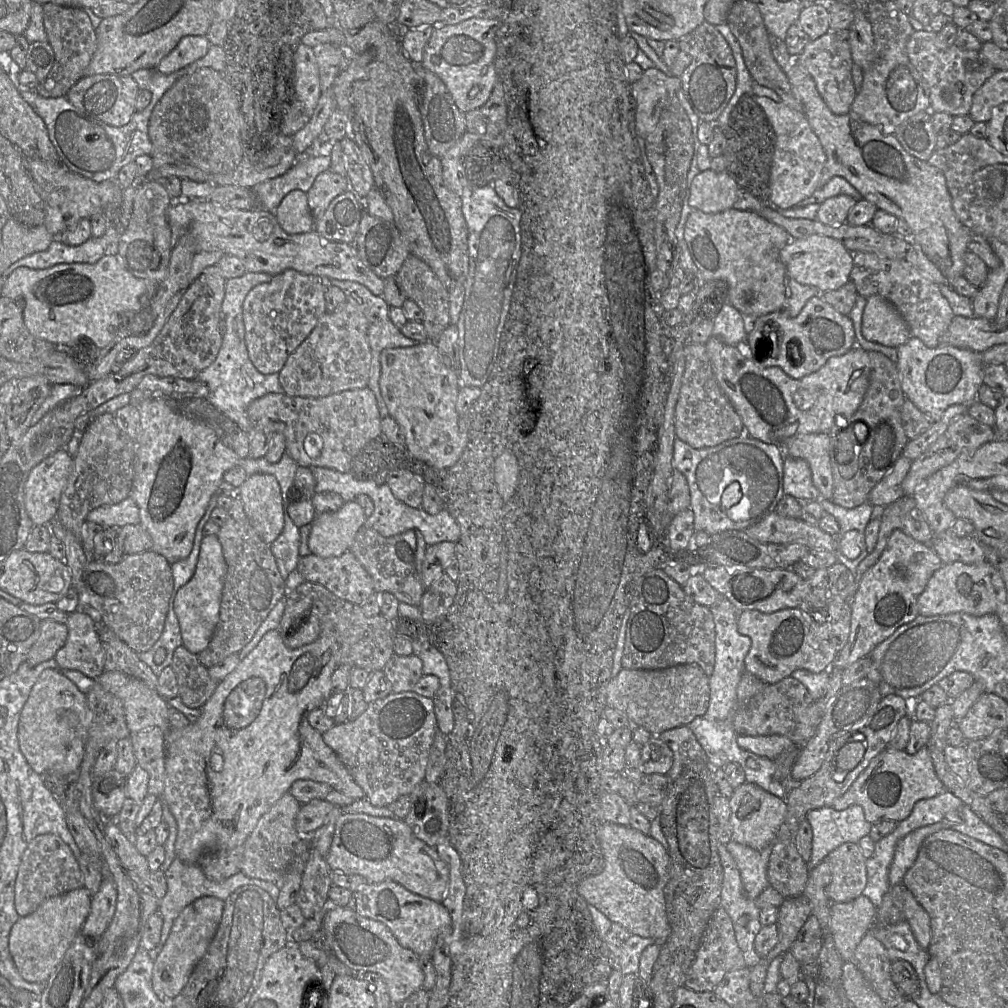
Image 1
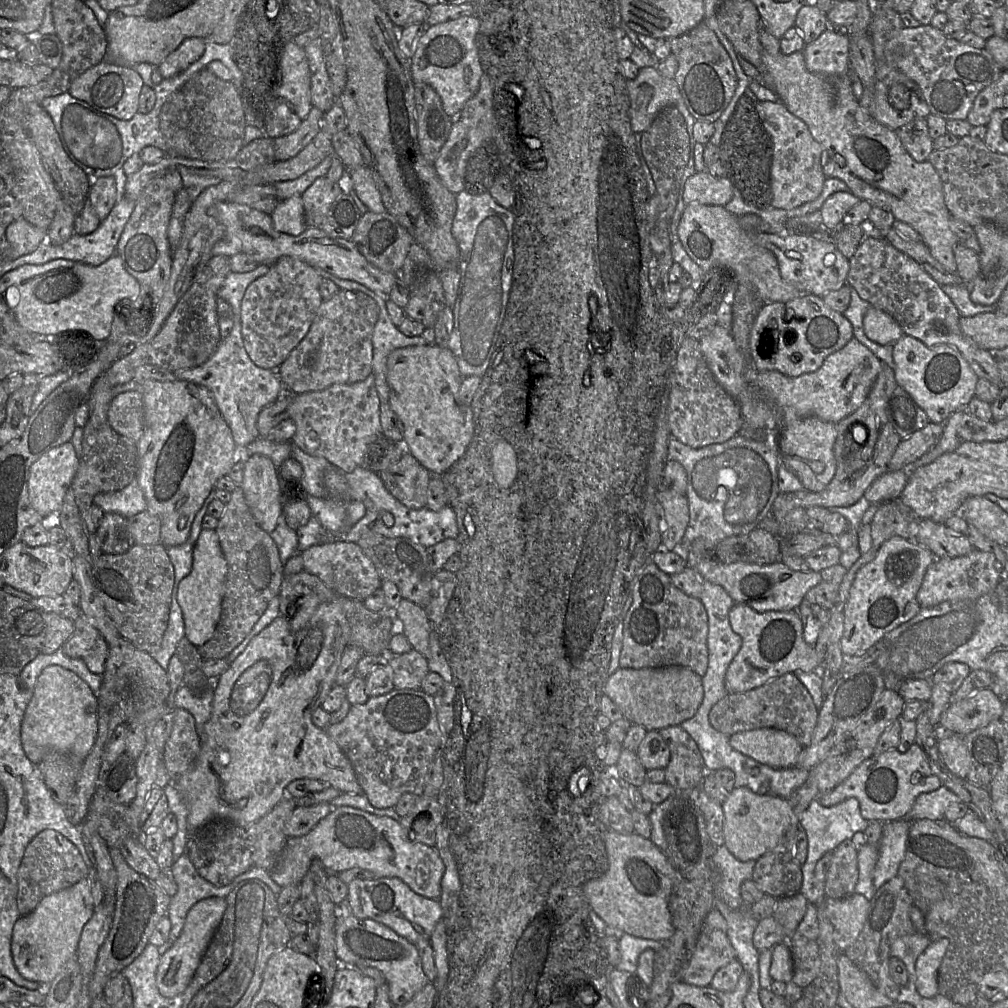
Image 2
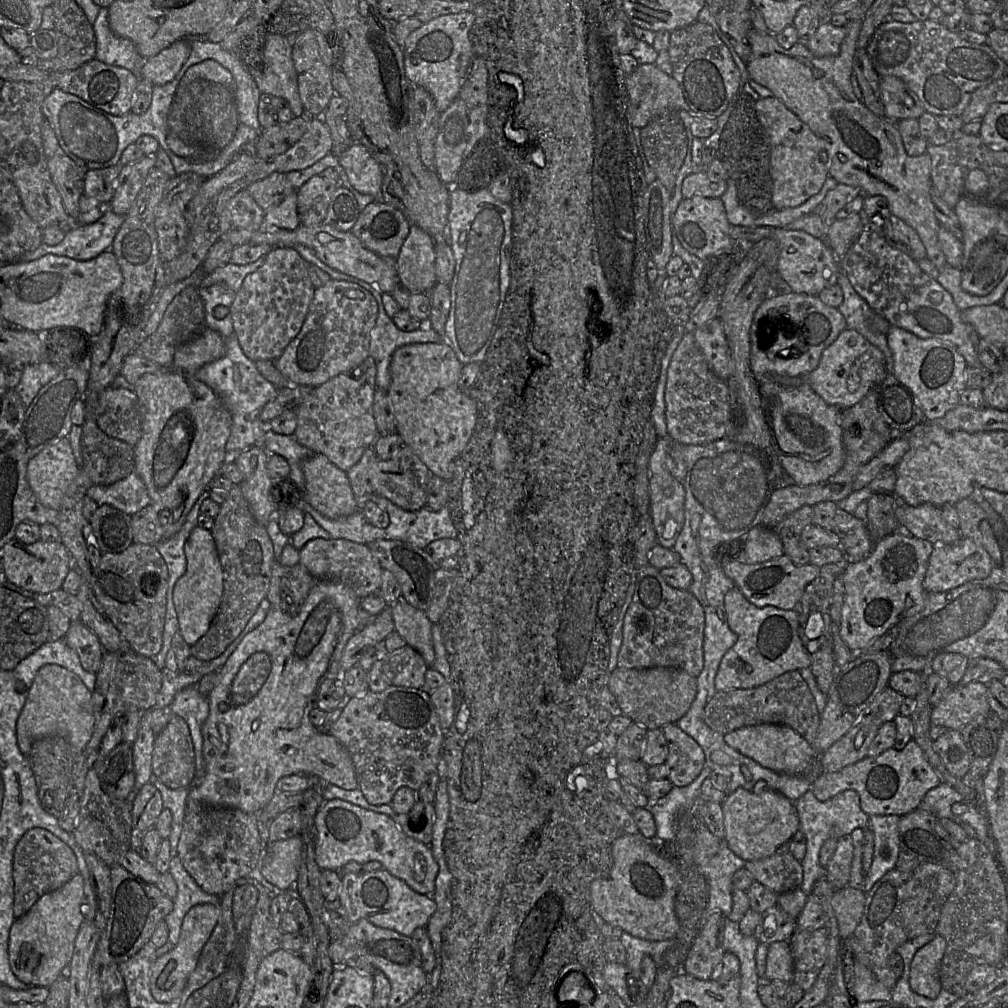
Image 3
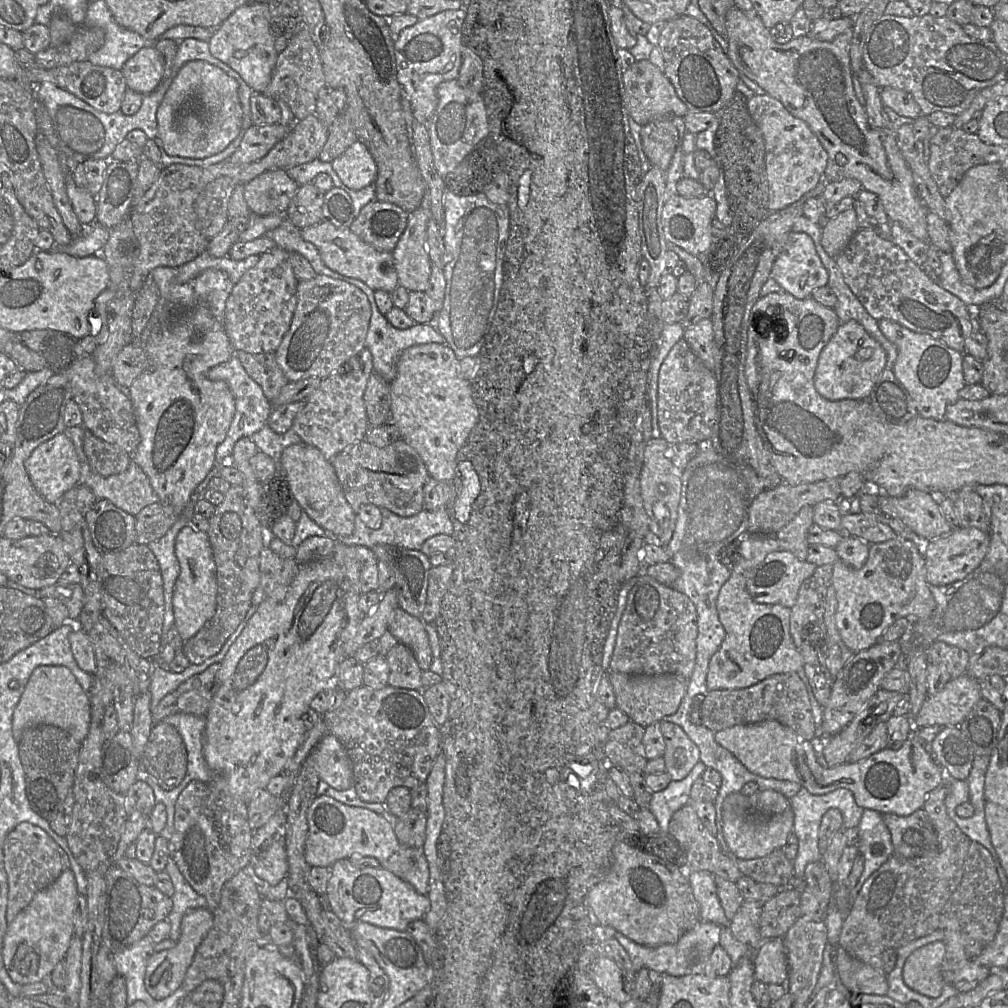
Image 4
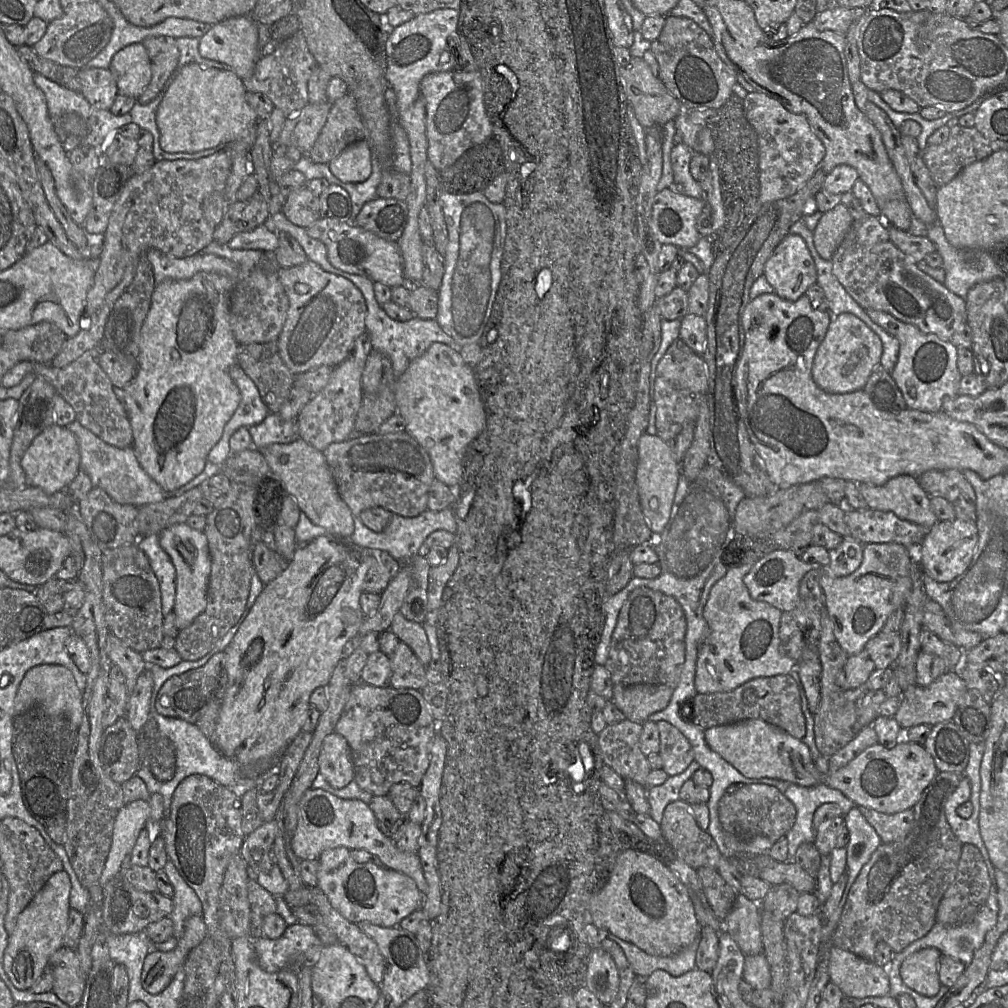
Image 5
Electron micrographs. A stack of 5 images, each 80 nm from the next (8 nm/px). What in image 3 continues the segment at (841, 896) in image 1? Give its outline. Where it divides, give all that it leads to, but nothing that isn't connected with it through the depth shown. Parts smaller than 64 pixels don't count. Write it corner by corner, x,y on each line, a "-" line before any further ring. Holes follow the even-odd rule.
851,834
838,838
835,852
826,867
826,879
835,890
848,886
853,849

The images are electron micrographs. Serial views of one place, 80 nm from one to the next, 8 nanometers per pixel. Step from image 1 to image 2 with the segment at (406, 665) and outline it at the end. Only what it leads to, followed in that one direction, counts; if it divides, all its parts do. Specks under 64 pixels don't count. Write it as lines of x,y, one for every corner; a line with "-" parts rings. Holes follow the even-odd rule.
411,649
402,654
387,654
386,657
380,659
385,661
392,677
392,683
395,689
419,689
421,681
429,672
427,659
419,652

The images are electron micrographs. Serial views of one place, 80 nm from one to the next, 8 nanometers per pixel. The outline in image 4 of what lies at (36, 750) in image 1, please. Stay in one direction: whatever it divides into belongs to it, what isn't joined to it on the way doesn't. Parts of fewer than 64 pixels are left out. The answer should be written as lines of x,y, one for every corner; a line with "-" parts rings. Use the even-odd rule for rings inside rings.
41,665
33,670
14,710
13,736
18,742
26,729
52,725
65,730
82,743
88,734
90,722
90,699
74,674
65,666

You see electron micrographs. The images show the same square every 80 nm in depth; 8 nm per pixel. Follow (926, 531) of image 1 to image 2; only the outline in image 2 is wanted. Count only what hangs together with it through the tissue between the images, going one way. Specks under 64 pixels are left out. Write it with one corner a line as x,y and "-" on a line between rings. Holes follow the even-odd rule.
900,496
878,504
878,509
870,522
871,549
862,554
844,576
836,601
836,609
838,611
843,611
857,571
872,561
882,543
892,536
901,536
905,539
915,540
919,519
921,518
904,504

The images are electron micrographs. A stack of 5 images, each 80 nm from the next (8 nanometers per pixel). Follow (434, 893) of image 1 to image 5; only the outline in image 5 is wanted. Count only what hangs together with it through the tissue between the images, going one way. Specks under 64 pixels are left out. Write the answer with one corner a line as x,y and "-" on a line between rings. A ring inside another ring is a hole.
310,789
300,801
298,824
290,844
294,854
302,860
318,860
324,851
338,847
365,850
376,855
384,867
411,877
418,889
427,893
427,882
418,854
399,850
396,842
381,832
369,805
360,800
345,800
322,789

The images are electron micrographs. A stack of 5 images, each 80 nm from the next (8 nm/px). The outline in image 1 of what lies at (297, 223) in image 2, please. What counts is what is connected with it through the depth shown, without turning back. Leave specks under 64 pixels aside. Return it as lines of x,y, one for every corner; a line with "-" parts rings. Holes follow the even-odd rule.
290,192
275,212
279,224
288,234
304,234
315,229
315,218
308,205
307,194

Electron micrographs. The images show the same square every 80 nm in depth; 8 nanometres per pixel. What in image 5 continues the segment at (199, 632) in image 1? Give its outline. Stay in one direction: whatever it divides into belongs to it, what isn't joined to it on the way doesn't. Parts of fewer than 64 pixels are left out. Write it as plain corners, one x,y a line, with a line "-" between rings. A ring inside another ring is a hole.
186,523
172,525
159,534
161,547
170,556
176,569
176,595
173,612
177,629
183,630
204,612
207,606
207,591
211,572
211,558
208,541
203,531
198,531

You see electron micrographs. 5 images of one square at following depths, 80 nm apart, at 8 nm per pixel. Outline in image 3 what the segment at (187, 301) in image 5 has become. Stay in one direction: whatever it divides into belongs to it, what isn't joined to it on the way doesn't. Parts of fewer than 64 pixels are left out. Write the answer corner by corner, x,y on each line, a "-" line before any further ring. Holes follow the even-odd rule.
205,327
194,338
176,349
169,370
144,374
131,387
141,420
141,437
133,447
134,471
145,484
151,504
162,510
158,516
161,523
166,525
163,540
179,532
197,499
204,491
212,490
209,484
217,476
221,466
226,463
225,446
229,438
232,416
216,393
195,376
198,369
221,358
225,351
224,338
218,332

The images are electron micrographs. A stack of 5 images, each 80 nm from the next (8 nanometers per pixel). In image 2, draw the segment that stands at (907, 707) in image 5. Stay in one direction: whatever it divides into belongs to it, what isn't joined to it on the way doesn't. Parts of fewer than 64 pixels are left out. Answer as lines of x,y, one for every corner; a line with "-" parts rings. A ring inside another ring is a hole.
984,688
963,700
949,704
941,715
939,725
964,736
994,720
1000,720
1003,708
1004,700
991,688

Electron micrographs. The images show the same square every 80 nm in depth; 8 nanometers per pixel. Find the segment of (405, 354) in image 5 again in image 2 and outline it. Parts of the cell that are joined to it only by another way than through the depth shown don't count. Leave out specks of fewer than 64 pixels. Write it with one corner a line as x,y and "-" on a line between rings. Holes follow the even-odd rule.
323,271
323,277
331,280
340,289
360,291
372,298
378,306
378,318
372,333
373,360
372,372
375,378
375,387
380,404
389,405
389,388
387,385
387,358
395,349
410,345
423,345
433,343
429,334
408,337
392,322
386,307
386,299
377,295
366,286
351,280
340,279

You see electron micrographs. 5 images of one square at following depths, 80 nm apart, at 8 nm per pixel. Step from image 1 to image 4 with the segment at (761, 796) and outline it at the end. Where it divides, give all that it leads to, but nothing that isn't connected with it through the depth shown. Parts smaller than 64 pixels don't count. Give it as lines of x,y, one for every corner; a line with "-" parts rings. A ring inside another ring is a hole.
740,791
729,794
722,804
723,837
730,852
739,859
757,859
780,849
793,833
794,812
790,807
781,814
763,815
754,810
750,803
750,795

